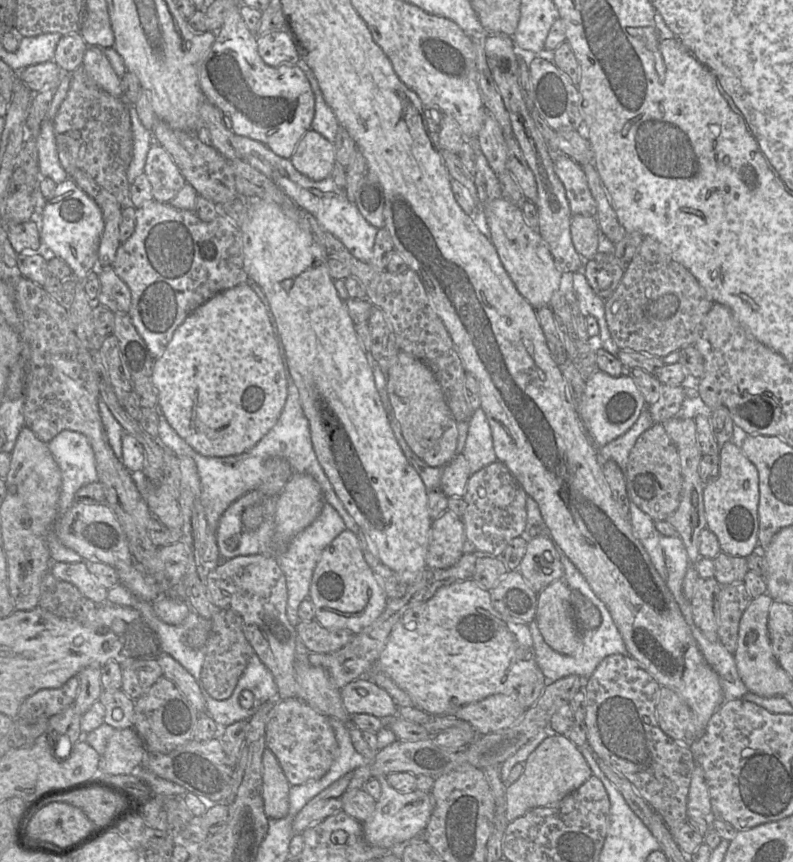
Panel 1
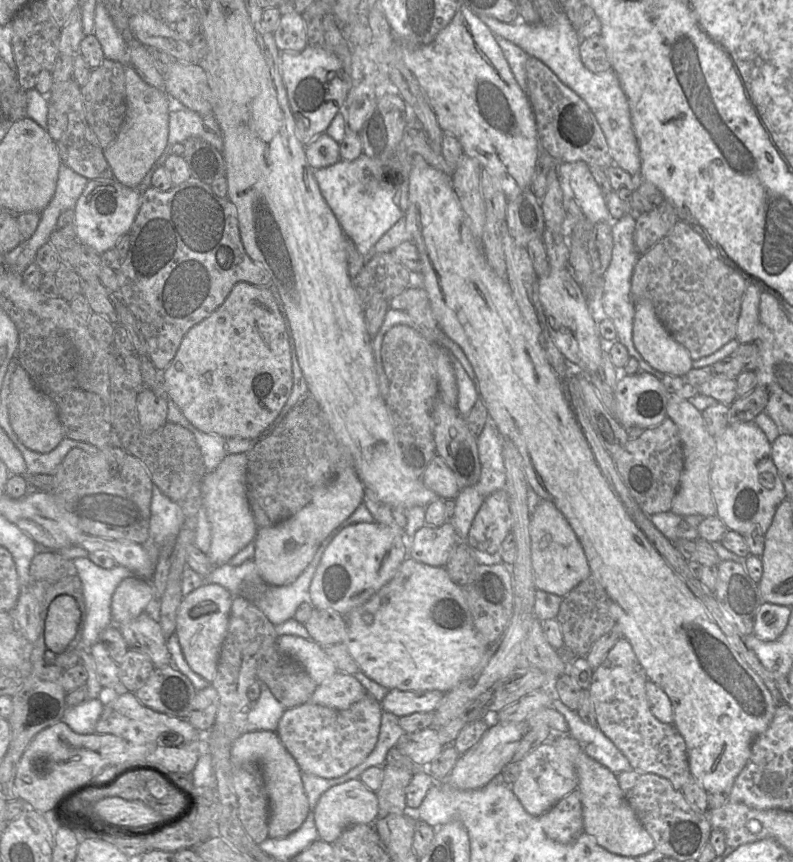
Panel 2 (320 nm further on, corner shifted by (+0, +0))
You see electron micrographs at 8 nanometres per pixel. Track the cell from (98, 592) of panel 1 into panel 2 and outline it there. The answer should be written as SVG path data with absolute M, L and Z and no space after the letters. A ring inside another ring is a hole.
M80 557L72 561L82 583L86 608L82 644L90 649L95 643L100 642L103 631L113 625L111 617L113 593L118 584L132 574L118 564L110 569L101 568L89 557Z

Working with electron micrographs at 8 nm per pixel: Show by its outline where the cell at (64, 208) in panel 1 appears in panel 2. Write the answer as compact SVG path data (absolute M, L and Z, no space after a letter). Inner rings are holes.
M112 179L89 180L75 207L77 240L99 255L116 247L119 239L129 233L141 204L141 192Z

